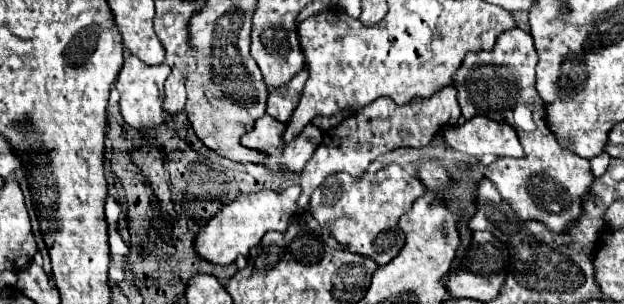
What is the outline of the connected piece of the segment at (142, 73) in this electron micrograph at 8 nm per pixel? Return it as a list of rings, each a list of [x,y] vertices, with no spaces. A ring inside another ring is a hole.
[[[133,55],[125,59],[115,87],[121,93],[121,101],[119,101],[121,115],[127,121],[127,125],[131,125],[135,129],[147,129],[147,127],[159,127],[171,119],[171,115],[163,109],[163,101],[165,101],[163,83],[165,83],[167,75],[169,75],[169,65],[165,65],[165,63],[151,67]]]

